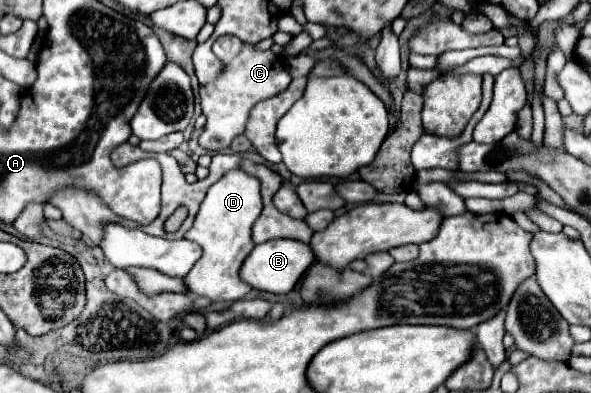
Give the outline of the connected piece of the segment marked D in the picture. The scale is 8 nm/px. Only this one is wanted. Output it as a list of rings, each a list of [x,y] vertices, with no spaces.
[[[228,171],[218,183],[208,189],[208,195],[194,219],[192,229],[184,235],[202,247],[202,257],[184,277],[188,289],[194,295],[210,297],[212,301],[238,301],[252,291],[252,287],[240,279],[240,267],[254,249],[252,225],[260,213],[260,179],[254,175],[248,175],[244,171]]]

